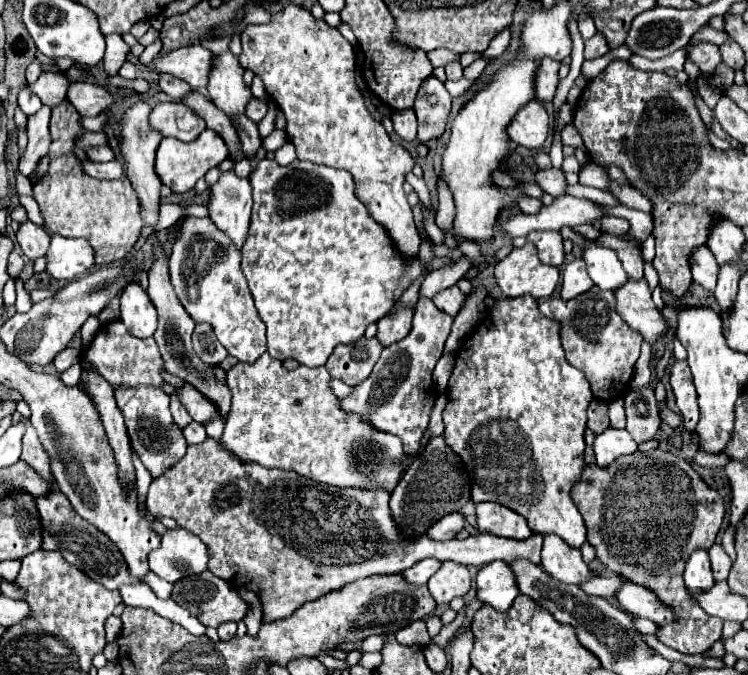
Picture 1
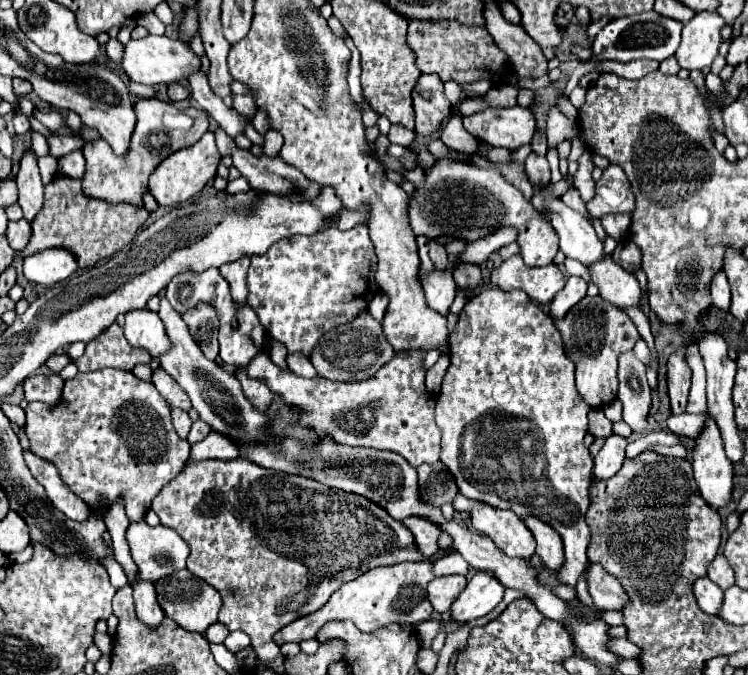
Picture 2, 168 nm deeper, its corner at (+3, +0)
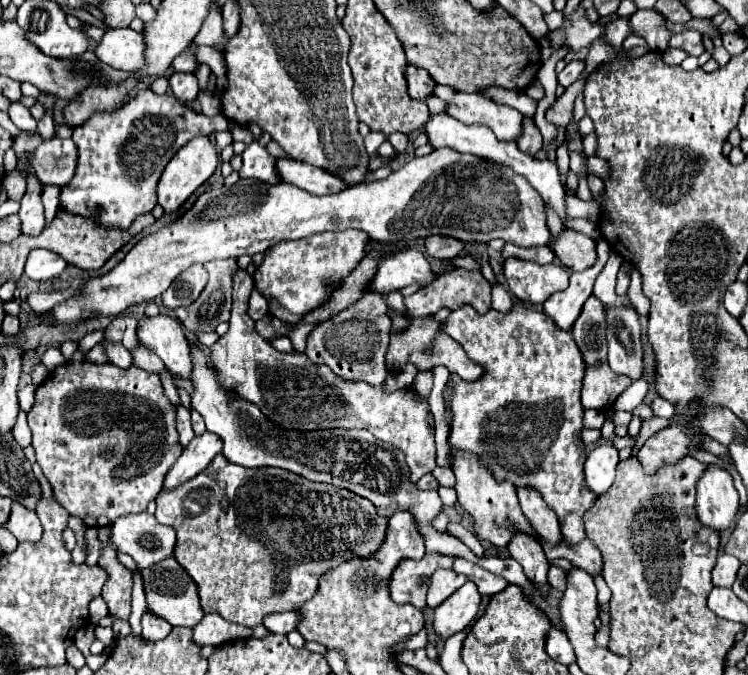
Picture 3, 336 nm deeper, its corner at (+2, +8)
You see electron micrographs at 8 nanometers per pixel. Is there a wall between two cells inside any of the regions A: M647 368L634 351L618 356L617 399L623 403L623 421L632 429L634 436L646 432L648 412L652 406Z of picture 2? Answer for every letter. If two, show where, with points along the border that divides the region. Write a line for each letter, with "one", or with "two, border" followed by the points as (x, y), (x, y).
A: one

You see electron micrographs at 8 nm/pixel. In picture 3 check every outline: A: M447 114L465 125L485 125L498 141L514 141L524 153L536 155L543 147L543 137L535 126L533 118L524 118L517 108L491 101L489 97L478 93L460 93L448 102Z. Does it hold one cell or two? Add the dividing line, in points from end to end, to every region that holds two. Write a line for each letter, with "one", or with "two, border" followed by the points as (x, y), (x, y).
A: two, border (524, 118), (523, 132), (517, 141)

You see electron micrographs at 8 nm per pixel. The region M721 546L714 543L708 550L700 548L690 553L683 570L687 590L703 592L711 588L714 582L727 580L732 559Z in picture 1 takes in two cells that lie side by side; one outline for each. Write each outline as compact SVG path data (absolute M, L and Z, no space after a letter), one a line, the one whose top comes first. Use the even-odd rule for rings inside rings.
M714 543L708 549L714 582L727 580L732 567L732 559L721 546L719 543Z
M695 549L690 553L684 566L683 579L687 590L692 592L703 592L712 587L714 578L707 549Z

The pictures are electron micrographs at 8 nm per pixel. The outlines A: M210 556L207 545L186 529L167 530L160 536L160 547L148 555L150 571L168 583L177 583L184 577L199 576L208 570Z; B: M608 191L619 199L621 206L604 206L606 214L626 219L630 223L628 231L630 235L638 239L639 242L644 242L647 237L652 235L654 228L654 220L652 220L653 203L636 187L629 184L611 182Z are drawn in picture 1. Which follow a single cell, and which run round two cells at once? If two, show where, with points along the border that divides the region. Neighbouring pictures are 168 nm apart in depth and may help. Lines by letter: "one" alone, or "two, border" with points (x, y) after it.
A: one
B: two, border (621, 206), (628, 206), (651, 214)

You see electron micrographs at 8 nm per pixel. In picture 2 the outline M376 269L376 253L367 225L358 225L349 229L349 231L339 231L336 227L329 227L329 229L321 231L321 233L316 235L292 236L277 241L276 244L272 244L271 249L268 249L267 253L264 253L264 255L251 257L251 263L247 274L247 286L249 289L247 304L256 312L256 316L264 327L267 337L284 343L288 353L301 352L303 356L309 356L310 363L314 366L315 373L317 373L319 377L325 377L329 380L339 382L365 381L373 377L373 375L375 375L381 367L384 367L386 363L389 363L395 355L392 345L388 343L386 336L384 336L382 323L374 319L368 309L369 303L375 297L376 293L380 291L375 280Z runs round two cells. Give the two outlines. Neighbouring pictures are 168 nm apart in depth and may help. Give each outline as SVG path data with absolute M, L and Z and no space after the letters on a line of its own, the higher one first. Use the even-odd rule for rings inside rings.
M358 225L349 229L349 231L339 231L336 227L329 227L329 229L321 231L321 233L316 235L292 236L277 241L276 244L272 244L271 249L268 249L267 253L264 253L264 255L251 257L251 263L247 274L247 286L249 289L247 304L256 312L256 316L264 327L267 337L284 343L288 353L301 352L303 356L311 356L312 349L315 348L316 343L318 343L318 340L322 338L324 333L329 331L329 329L337 328L341 324L350 323L350 321L355 320L355 318L359 316L359 313L363 311L364 308L368 308L369 303L375 297L376 293L380 291L375 280L376 269L376 253L367 225Z
M364 308L355 320L329 329L312 349L310 363L319 377L332 381L365 381L373 377L381 367L392 360L395 351L384 336L382 323L372 317L368 308Z

